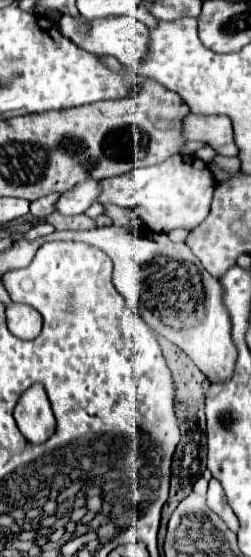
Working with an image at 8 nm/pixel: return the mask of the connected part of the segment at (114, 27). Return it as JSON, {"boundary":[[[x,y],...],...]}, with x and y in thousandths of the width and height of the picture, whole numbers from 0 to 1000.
{"boundary":[[[255,29],[231,39],[231,47],[239,47],[239,57],[263,68],[279,68],[287,75],[303,75],[319,86],[335,86],[335,90],[351,90],[367,97],[462,101],[510,122],[566,118],[566,108],[582,108],[582,101],[590,101],[590,83],[582,79],[598,75],[598,54],[566,39],[550,39],[542,32],[470,29],[470,32],[422,32],[422,36],[367,36],[351,61],[303,57],[303,32],[287,32],[287,29]]]}

